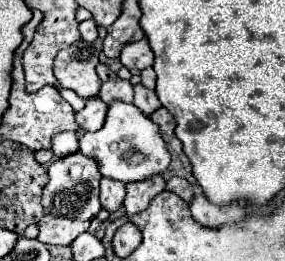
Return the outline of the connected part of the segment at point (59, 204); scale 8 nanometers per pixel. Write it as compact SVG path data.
M81 151L55 159L49 169L49 183L43 191L43 207L45 215L43 221L39 221L39 241L45 245L71 245L77 235L87 231L93 217L97 217L101 205L99 205L99 181L101 173L97 169L97 163L89 157L85 157Z

